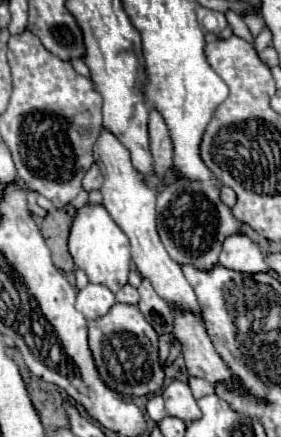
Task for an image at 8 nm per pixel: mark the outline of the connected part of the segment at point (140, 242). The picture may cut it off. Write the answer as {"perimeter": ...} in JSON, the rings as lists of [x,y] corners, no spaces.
{"perimeter":[[[105,129],[101,131],[101,137],[95,143],[93,153],[95,153],[97,165],[101,167],[101,171],[105,175],[105,181],[101,187],[103,207],[109,211],[113,221],[129,237],[131,257],[133,257],[133,263],[137,265],[137,271],[141,273],[141,277],[147,277],[153,283],[153,289],[157,291],[157,295],[161,295],[173,309],[177,309],[181,313],[201,315],[201,307],[199,307],[195,291],[187,283],[181,267],[177,263],[173,263],[173,259],[169,259],[169,253],[165,251],[165,247],[159,239],[157,213],[155,213],[155,199],[157,199],[155,189],[151,189],[143,183],[141,175],[131,165],[129,151],[109,131],[105,131]]]}

